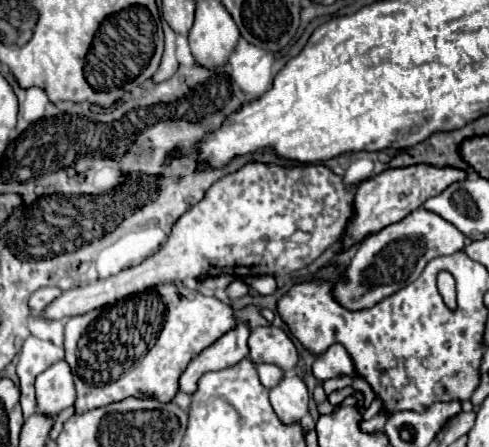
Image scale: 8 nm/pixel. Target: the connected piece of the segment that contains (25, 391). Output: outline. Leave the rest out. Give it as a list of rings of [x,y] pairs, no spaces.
[[[29,336],[21,348],[19,364],[17,364],[17,376],[21,380],[21,408],[23,418],[29,418],[35,414],[35,378],[37,374],[45,372],[51,364],[59,362],[65,356],[61,346],[55,346],[53,342]]]

